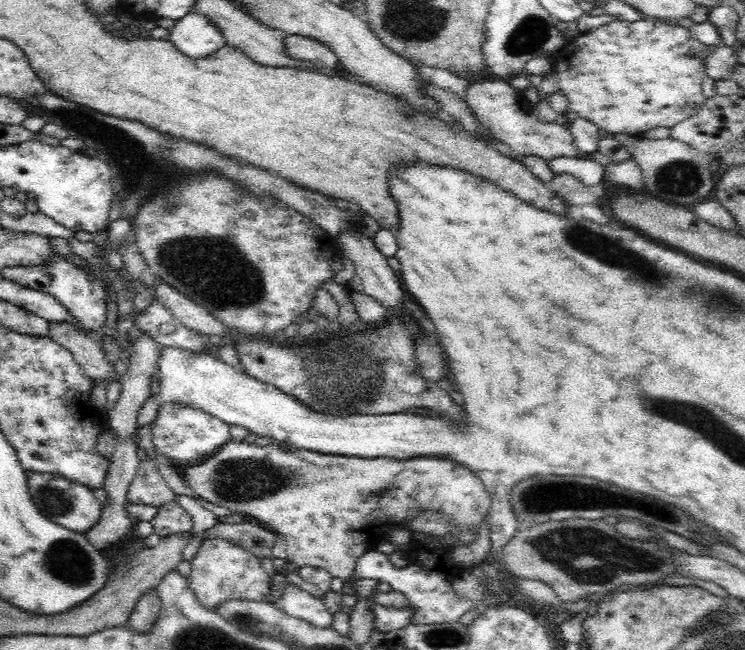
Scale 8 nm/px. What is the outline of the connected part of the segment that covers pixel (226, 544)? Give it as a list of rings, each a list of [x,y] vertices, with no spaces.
[[[210,537],[203,539],[191,562],[191,572],[187,578],[189,588],[196,593],[200,604],[216,610],[228,599],[268,601],[272,585],[271,575],[264,571],[260,557],[234,545],[228,539]]]

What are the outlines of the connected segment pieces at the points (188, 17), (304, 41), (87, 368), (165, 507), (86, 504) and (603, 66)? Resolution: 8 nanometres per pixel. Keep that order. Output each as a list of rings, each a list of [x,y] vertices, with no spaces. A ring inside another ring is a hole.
[[[190,11],[176,20],[169,32],[169,39],[182,53],[194,59],[204,58],[226,45],[220,29],[208,15]]]
[[[287,35],[284,47],[288,56],[316,63],[319,72],[328,74],[338,64],[336,53],[328,45],[304,35]]]
[[[49,322],[51,338],[58,342],[64,349],[69,350],[75,361],[81,366],[87,377],[96,384],[120,380],[114,367],[102,352],[101,344],[90,331],[77,328],[69,322]]]
[[[170,501],[159,506],[151,524],[153,525],[153,532],[160,537],[192,532],[192,516],[176,501]]]
[[[26,471],[28,478],[29,493],[41,512],[60,526],[77,533],[86,533],[94,525],[98,524],[102,514],[103,503],[96,499],[92,489],[80,483],[68,481],[59,474],[48,474],[47,472]]]
[[[648,18],[636,22],[614,20],[582,32],[582,36],[570,40],[570,44],[586,46],[570,58],[568,74],[572,76],[562,76],[564,88],[559,92],[568,99],[568,111],[576,112],[580,118],[590,120],[602,130],[637,136],[658,126],[673,127],[696,114],[707,99],[702,93],[702,79],[707,75],[705,58],[700,57],[700,52],[707,45],[696,40],[689,28]]]

